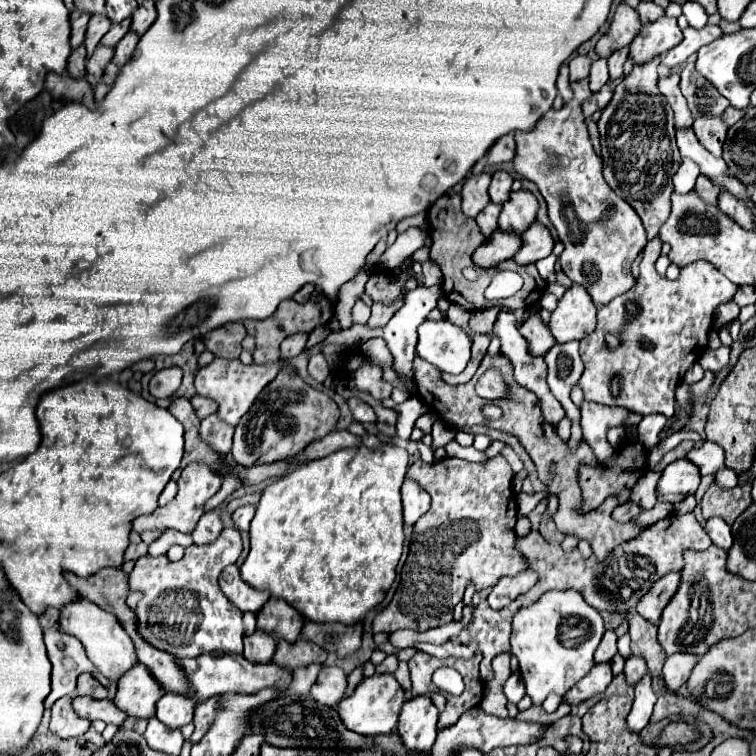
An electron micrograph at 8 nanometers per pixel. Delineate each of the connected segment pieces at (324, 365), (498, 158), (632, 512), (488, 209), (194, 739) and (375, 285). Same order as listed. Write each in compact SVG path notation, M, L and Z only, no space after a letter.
M306 348L305 352L309 354L309 364L308 371L309 375L316 381L324 383L327 377L330 374L330 369L328 363L323 356L322 352L319 354L313 354L313 352L307 352L307 350L311 350Z
M505 134L503 138L499 138L487 152L487 162L489 164L501 164L507 160L513 160L515 156L515 140L513 134Z
M627 502L627 504L617 506L611 516L613 516L613 520L617 520L617 522L629 522L629 520L633 520L639 512L641 512L641 508L639 508L635 502Z
M491 202L491 204L489 204L489 206L485 206L485 210L481 210L481 214L475 218L475 220L477 220L477 224L479 224L479 228L481 228L481 232L483 232L485 236L489 236L489 234L497 228L499 212L501 212L501 206Z
M209 698L209 700L197 704L195 718L193 718L195 732L189 738L191 744L197 744L205 736L205 732L209 730L209 724L213 724L213 714L217 714L217 702L219 702L219 698Z
M375 272L375 274L371 276L371 280L367 282L367 286L365 286L365 292L367 292L375 302L381 300L383 304L389 304L389 302L393 302L393 300L401 294L401 286L403 286L405 280L407 280L407 274L405 274L405 272L401 272L401 276L399 276L397 282L389 282L385 272Z

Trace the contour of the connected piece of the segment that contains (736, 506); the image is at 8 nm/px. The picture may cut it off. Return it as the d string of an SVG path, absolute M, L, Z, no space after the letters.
M739 482L735 488L725 490L717 484L711 484L701 500L703 518L709 520L713 516L723 518L727 524L733 524L735 518L753 504L751 500L751 482Z

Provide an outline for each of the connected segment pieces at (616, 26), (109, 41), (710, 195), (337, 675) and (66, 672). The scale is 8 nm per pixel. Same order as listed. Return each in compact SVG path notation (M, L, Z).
M621 2L615 10L609 32L605 36L601 36L601 40L595 46L595 52L601 58L609 58L615 50L619 50L623 46L629 46L631 40L639 34L639 30L641 30L639 16L635 14L635 10L631 6Z
M125 18L123 22L111 26L111 30L101 38L101 44L103 46L115 46L129 32L129 26L131 26L131 18Z
M703 176L697 178L695 192L697 192L701 198L705 198L705 202L713 202L713 204L717 204L719 194L721 194L721 192L719 192L719 186L717 186L715 182L703 182Z
M323 666L317 676L317 682L313 684L309 694L315 702L325 704L325 706L333 706L333 704L341 702L345 688L347 688L345 672L337 666Z
M45 614L41 618L41 626L43 626L43 636L45 636L47 656L49 656L51 664L53 664L51 694L45 700L45 708L47 708L47 702L55 702L61 696L73 694L75 692L75 680L83 672L89 672L103 686L108 686L110 681L97 672L93 662L87 658L85 648L81 646L81 642L75 636L67 634L57 624L57 616Z

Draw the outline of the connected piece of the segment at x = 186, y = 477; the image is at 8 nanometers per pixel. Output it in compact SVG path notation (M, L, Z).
M191 462L183 468L181 472L181 478L177 480L177 496L163 508L157 508L155 512L151 514L145 514L145 516L139 516L137 520L133 520L133 530L135 532L145 532L145 530L179 530L179 532L185 532L185 534L191 534L203 514L203 504L213 496L217 494L217 490L221 488L221 476L207 464L197 464L197 462Z

